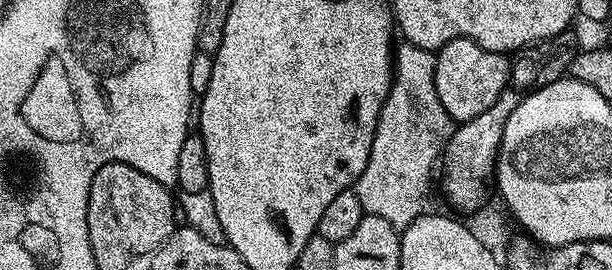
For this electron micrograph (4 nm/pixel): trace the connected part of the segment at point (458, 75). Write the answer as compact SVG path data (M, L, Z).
M453 40L437 49L435 58L436 94L454 122L484 114L510 83L510 60L503 53L484 50L471 40Z

